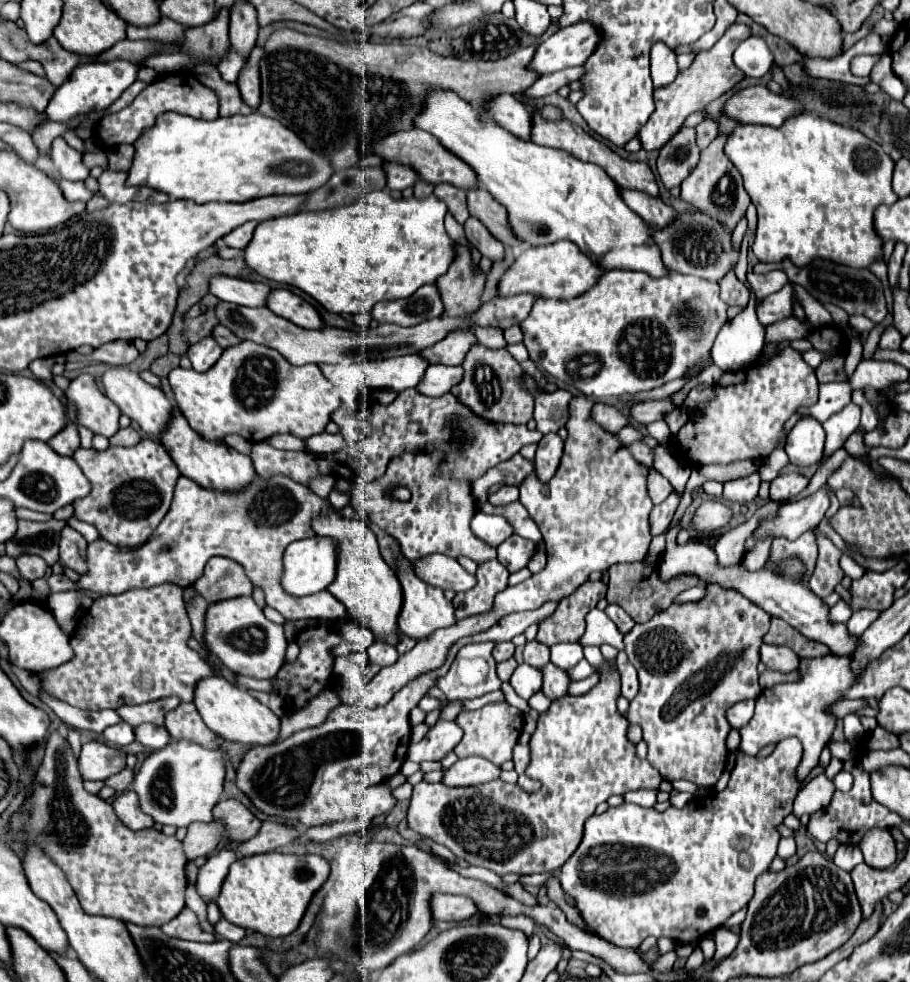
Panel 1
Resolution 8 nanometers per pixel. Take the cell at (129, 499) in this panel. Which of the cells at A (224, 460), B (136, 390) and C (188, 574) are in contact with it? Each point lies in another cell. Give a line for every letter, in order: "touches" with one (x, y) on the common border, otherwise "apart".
A: touches (170, 457)
B: touches (151, 437)
C: touches (151, 531)

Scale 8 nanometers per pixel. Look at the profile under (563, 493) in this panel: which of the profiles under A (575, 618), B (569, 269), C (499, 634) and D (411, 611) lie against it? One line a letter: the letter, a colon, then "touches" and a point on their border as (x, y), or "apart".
A: touches (573, 593)
B: apart
C: touches (503, 617)
D: touches (435, 631)

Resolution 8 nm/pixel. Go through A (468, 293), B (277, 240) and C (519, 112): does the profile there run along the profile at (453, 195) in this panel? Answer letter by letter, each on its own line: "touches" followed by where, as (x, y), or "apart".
A: apart
B: touches (441, 200)
C: apart

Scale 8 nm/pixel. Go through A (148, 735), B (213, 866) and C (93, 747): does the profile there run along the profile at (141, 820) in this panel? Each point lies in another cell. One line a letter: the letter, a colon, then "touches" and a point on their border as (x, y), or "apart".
A: apart
B: apart
C: apart

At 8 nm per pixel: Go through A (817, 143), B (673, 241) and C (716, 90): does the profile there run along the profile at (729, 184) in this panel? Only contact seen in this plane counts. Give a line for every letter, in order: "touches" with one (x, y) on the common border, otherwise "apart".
A: touches (736, 168)
B: touches (713, 218)
C: apart

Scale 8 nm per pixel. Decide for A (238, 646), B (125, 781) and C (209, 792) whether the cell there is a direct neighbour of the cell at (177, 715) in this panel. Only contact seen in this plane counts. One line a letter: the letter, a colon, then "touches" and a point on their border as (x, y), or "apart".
A: apart
B: apart
C: touches (195, 742)

